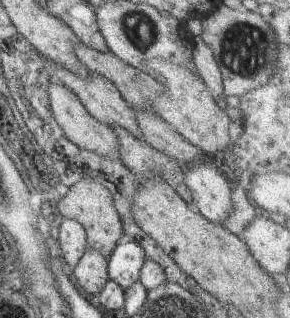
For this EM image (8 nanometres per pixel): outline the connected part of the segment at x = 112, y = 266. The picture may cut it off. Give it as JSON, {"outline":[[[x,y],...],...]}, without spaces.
{"outline":[[[125,234],[122,235],[108,259],[108,276],[126,289],[140,280],[140,272],[146,257],[140,244]]]}

